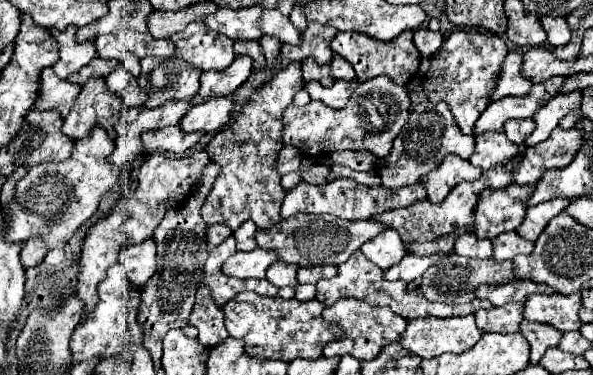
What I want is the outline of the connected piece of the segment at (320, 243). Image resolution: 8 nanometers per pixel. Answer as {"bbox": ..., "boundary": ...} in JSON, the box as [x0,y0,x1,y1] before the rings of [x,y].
{"bbox":[256,217,386,267],"boundary":[[[290,217],[286,221],[280,221],[278,225],[270,229],[258,229],[256,241],[262,249],[274,249],[278,253],[278,261],[296,263],[300,267],[318,267],[318,265],[340,265],[350,259],[354,251],[362,247],[368,239],[376,237],[378,233],[384,233],[386,225],[380,221],[356,221],[350,231],[338,231],[338,227],[320,227],[318,217]]]}

